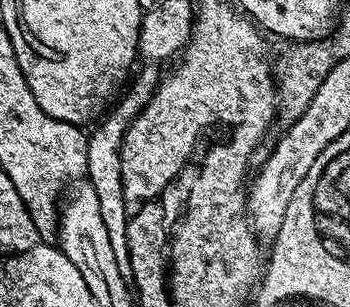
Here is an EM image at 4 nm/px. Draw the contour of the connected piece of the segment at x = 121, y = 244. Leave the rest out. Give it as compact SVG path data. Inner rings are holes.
M146 66L146 69L138 77L136 77L137 75L133 77L133 80L135 79L134 85L132 85L132 80L121 99L113 105L109 115L93 129L94 133L92 131L89 133L86 141L86 149L88 150L86 176L88 182L96 190L96 198L100 201L100 214L104 217L104 226L108 229L108 238L112 241L112 252L116 254L116 262L124 270L129 269L130 255L128 254L128 238L126 237L127 218L124 206L124 186L122 185L122 139L131 120L138 117L139 112L154 95L154 89L157 88L160 79L160 72L154 68L157 67Z

